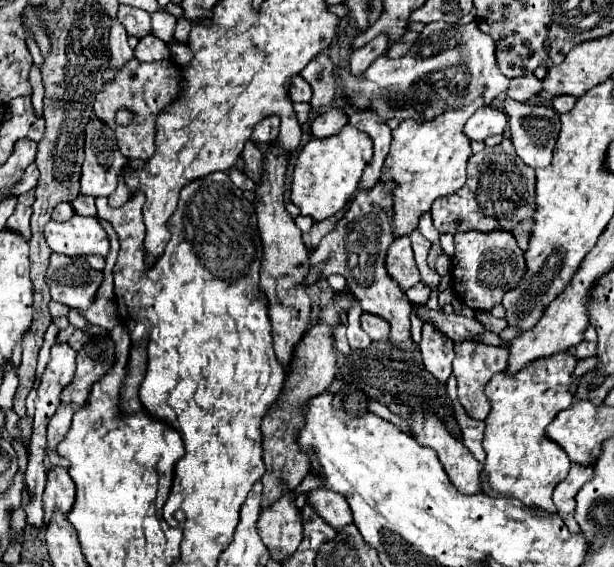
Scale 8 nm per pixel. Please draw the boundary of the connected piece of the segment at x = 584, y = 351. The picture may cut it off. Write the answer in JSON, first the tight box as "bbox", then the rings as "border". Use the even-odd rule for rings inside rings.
{"bbox":[568,341,598,359],"border":[[[582,341],[582,343],[574,345],[574,347],[570,347],[568,351],[570,351],[574,357],[578,357],[578,359],[588,359],[588,357],[596,355],[596,351],[598,351],[598,345],[596,345],[596,343],[588,343],[588,341]]]}

